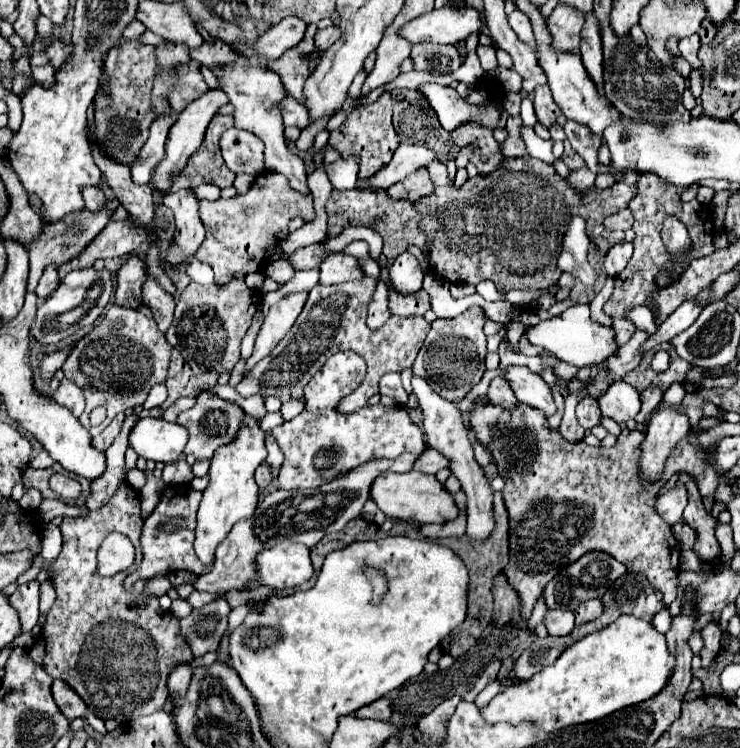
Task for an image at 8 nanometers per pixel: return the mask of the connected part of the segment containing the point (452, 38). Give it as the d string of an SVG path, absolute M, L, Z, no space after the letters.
M444 7L420 15L418 19L412 19L398 31L398 35L410 41L412 45L422 41L452 45L460 39L466 39L470 33L480 31L480 23L482 21L476 9L464 7L460 11L452 11L450 7Z

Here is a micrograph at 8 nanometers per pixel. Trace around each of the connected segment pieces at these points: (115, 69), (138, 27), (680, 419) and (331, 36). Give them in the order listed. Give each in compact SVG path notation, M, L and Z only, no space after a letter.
M120 41L112 47L106 55L106 71L108 71L108 89L110 95L94 99L94 119L96 119L96 137L100 149L106 151L112 159L130 165L136 159L140 147L144 147L148 139L148 127L154 121L152 105L150 105L150 91L152 91L152 77L156 75L156 55L152 45L144 45L140 41Z
M132 21L132 23L122 31L122 37L124 37L124 39L138 39L144 31L146 31L146 27L144 27L140 21Z
M668 405L662 411L658 411L648 425L646 439L642 443L642 459L640 459L642 479L656 481L662 473L664 461L668 459L676 443L688 433L690 433L690 421L682 405L680 407Z
M328 27L328 29L322 29L322 31L316 33L316 37L314 37L314 45L316 45L316 49L322 53L322 51L326 51L328 47L332 47L334 41L336 41L338 37L340 37L340 29Z

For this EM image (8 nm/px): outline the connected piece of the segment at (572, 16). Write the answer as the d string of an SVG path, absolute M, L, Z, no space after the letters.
M558 3L548 17L548 29L554 37L554 47L560 51L576 51L580 45L580 29L584 25L584 13L566 3Z

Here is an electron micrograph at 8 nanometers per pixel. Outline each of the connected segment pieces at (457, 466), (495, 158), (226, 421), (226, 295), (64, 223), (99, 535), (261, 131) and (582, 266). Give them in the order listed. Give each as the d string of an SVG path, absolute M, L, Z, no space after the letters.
M420 377L412 379L412 391L416 393L416 397L420 401L420 409L424 415L424 435L428 439L428 445L438 449L444 457L452 459L450 471L462 483L462 491L468 497L468 531L466 531L466 535L476 537L476 539L488 539L488 535L494 529L494 519L492 519L492 495L494 495L494 491L490 489L490 483L484 479L484 473L474 459L472 443L468 439L468 429L462 423L458 407L454 403L448 403L446 399L442 399Z
M468 121L452 131L452 143L462 149L472 145L474 153L470 157L470 163L476 165L478 175L490 175L494 173L502 163L504 155L496 139L492 137L492 129L482 127L476 121Z
M204 391L198 395L198 401L192 409L184 411L178 415L176 423L186 427L188 429L188 443L186 443L186 449L184 453L186 455L194 455L196 459L212 459L214 451L224 445L224 443L230 443L240 427L240 419L244 417L244 411L236 405L236 403L230 403L226 399L220 399L214 391Z
M232 279L230 283L218 285L198 285L190 283L188 289L176 303L174 321L166 331L168 343L180 351L194 373L224 373L240 359L240 341L246 335L254 311L260 307L260 295L246 287L242 279Z
M114 197L114 199L108 199L106 205L100 209L100 211L72 211L70 215L66 215L64 219L60 221L52 221L48 225L42 227L40 235L32 239L32 245L28 247L28 253L30 253L30 277L28 277L28 291L34 291L36 285L38 285L38 279L42 277L44 269L52 263L56 267L76 259L86 247L88 243L94 241L94 237L108 225L110 217L114 215L114 211L118 209L120 201Z
M122 485L114 493L108 505L90 511L86 519L68 519L64 517L60 523L60 531L64 537L64 545L60 555L48 563L44 561L42 569L48 571L54 589L56 589L56 601L52 609L48 611L46 625L36 639L36 643L30 647L28 655L32 661L52 677L52 679L62 679L68 683L88 705L88 709L100 717L100 719L116 719L118 723L126 723L128 719L134 719L138 715L150 715L154 711L160 711L164 703L168 701L168 675L172 673L172 667L178 663L190 663L192 651L188 643L184 643L180 635L180 625L178 619L170 611L162 611L158 605L158 599L148 599L148 605L142 609L128 609L128 601L136 597L142 589L142 583L136 583L132 591L126 591L124 579L128 577L128 571L120 571L108 579L98 579L96 575L96 551L104 537L112 531L124 533L130 543L136 547L136 565L140 565L140 499L138 493Z
M212 37L212 41L204 41L200 47L190 49L190 59L198 61L200 65L206 65L218 79L218 89L222 89L228 95L228 101L234 105L234 127L244 129L260 137L260 141L266 145L264 149L264 167L266 171L276 171L286 175L290 185L300 191L300 193L310 193L308 183L306 183L306 169L304 161L290 153L286 147L284 139L284 125L282 125L282 113L280 113L280 103L286 97L286 91L280 83L280 77L262 67L250 67L248 59L244 59L242 53L238 53L234 47L230 47L226 41Z
M576 215L576 217L572 217L570 229L564 235L564 245L562 245L562 253L558 259L558 267L562 271L578 277L586 287L594 287L598 275L586 261L588 249L590 249L590 239L586 235L584 219Z

